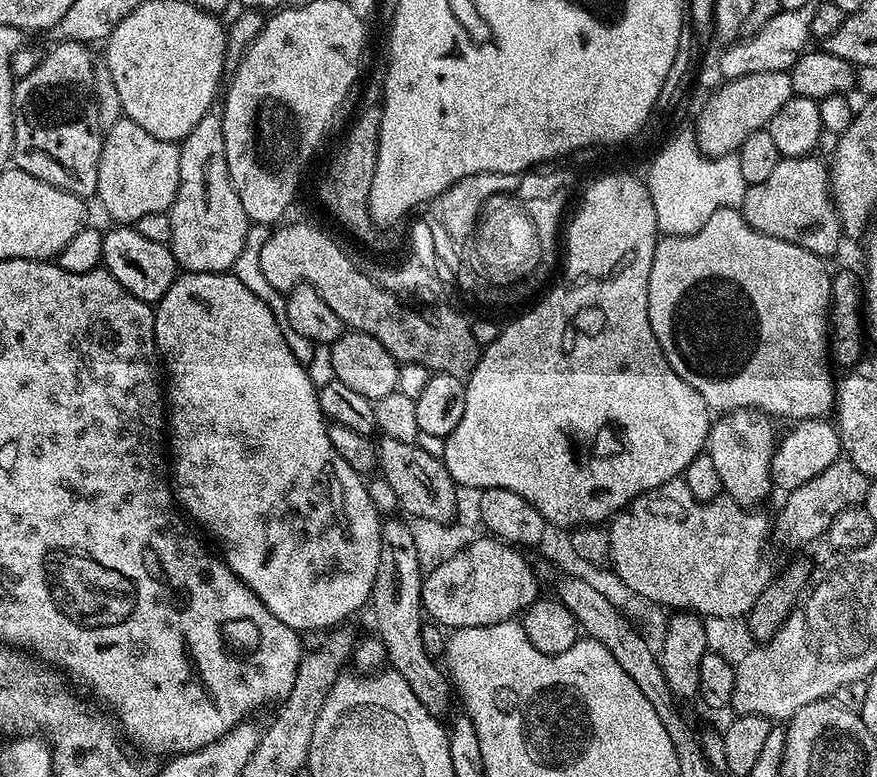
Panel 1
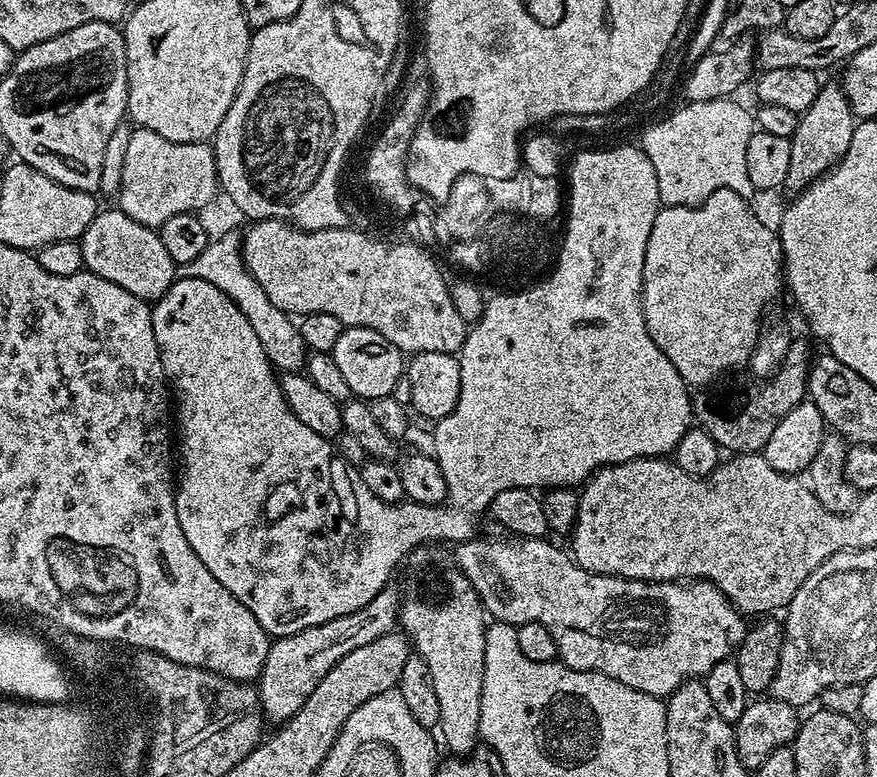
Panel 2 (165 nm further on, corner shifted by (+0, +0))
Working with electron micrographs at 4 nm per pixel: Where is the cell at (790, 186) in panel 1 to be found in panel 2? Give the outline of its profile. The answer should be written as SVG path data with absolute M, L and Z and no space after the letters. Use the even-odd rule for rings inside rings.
M821 87L818 98L814 98L805 112L799 113L800 121L790 137L790 174L786 178L784 188L799 194L824 175L840 157L850 150L850 138L854 138L857 118L852 112L850 102L846 98L843 87Z

